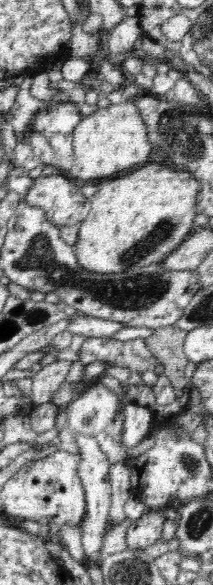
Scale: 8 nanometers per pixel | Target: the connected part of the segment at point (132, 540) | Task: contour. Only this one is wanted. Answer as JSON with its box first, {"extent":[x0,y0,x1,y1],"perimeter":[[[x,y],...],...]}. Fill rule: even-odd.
{"extent":[127,508,167,550],"perimeter":[[[163,508],[151,509],[148,513],[136,519],[133,525],[127,529],[128,547],[134,550],[144,550],[145,547],[161,541],[163,526],[167,523]]]}

